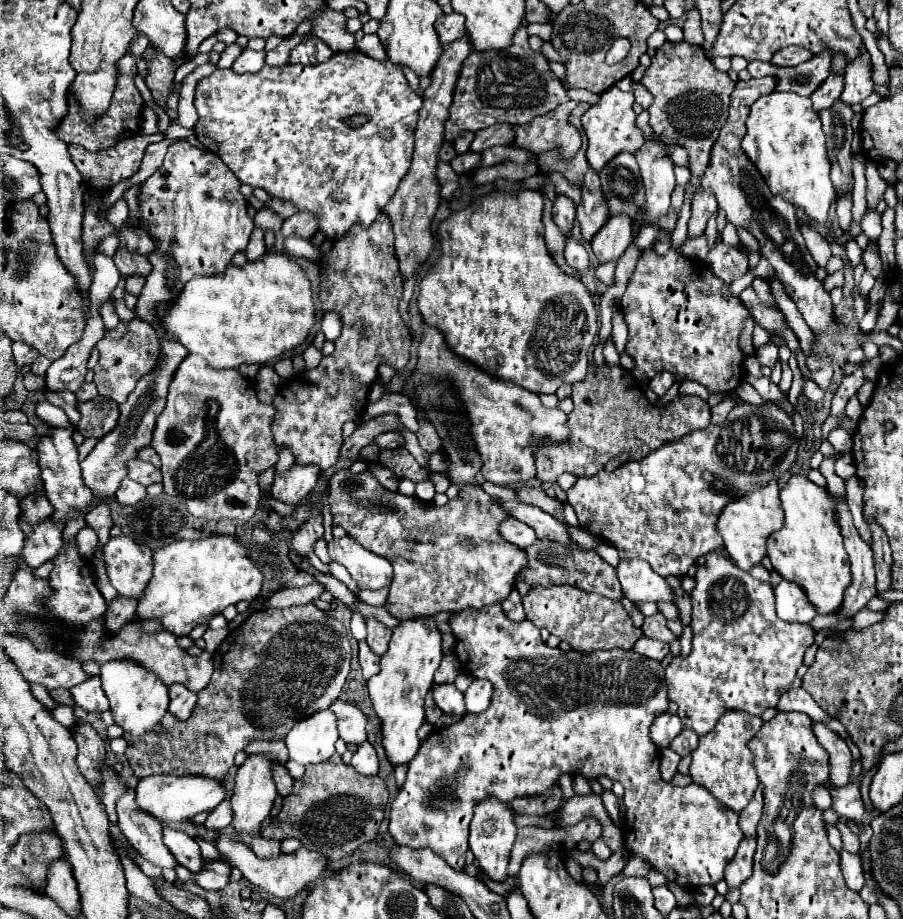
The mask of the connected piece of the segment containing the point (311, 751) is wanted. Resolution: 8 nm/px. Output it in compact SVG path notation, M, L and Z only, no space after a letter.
M323 709L295 723L295 727L285 735L285 745L289 749L289 759L301 765L317 765L335 753L337 739L335 713Z

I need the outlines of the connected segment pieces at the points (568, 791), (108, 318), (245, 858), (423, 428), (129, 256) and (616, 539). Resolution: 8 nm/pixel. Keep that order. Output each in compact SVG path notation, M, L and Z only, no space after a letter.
M567 774L562 775L559 779L558 785L560 786L563 792L563 797L562 797L562 802L560 806L557 808L557 810L561 809L564 803L573 795L575 795L575 792L572 787L572 777L570 775Z
M107 299L104 302L105 303L103 303L99 308L100 315L102 316L105 327L107 329L113 329L117 326L120 320L115 312L113 303L110 303L113 302L113 300Z
M219 833L213 843L215 843L215 849L221 853L225 863L229 863L233 869L239 869L241 875L251 885L255 885L255 887L267 891L273 897L279 897L279 899L295 897L303 887L307 887L313 881L317 881L327 869L325 857L315 853L315 851L309 851L305 847L299 847L295 853L289 853L289 855L277 855L275 859L259 859L259 857L253 855L249 845L245 841L241 841L241 839L237 839L235 835Z
M423 417L419 419L417 439L419 439L419 445L421 445L425 451L429 451L429 453L441 449L441 441L439 441L439 437L437 437L435 427L433 427L431 423L427 423L427 419L423 419Z
M119 247L115 257L113 257L117 269L121 271L121 275L141 275L141 277L147 277L151 273L151 263L145 255L139 255L139 253L133 253L125 247Z
M771 401L765 405L739 403L723 425L691 431L691 435L667 443L639 461L629 461L613 473L599 471L591 477L579 477L577 483L567 491L567 503L575 509L581 529L595 535L599 541L617 547L621 559L639 557L663 577L683 577L697 557L723 547L723 539L719 539L717 533L719 511L723 511L733 497L761 489L773 477L783 477L795 465L797 449L797 433L783 407Z

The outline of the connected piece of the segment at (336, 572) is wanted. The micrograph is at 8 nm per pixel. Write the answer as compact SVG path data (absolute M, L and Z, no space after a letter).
M329 563L329 567L331 567L331 575L333 577L337 577L353 595L357 595L359 593L359 587L357 587L357 583L351 579L351 575L347 575L347 571L345 571L345 567L343 565L339 565L339 563Z

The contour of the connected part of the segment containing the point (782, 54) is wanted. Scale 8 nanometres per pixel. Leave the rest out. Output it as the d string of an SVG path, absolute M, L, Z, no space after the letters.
M791 45L791 47L779 49L779 51L773 55L771 63L773 63L773 65L779 65L779 67L795 67L795 65L799 65L799 63L811 59L811 57L813 57L813 55L811 55L807 49Z

